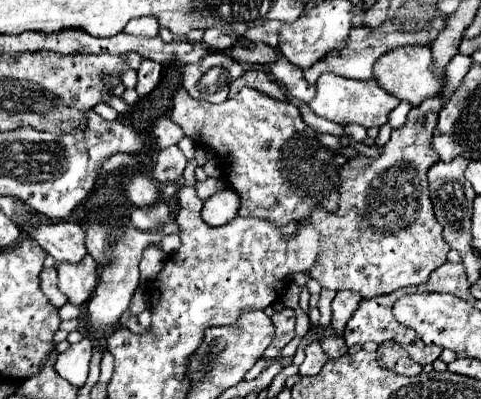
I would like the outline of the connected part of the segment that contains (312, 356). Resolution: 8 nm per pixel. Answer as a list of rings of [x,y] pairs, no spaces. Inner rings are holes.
[[[315,341],[305,349],[305,361],[299,367],[299,375],[309,377],[309,375],[317,375],[321,371],[321,367],[329,361],[329,357],[321,351],[321,343]]]

